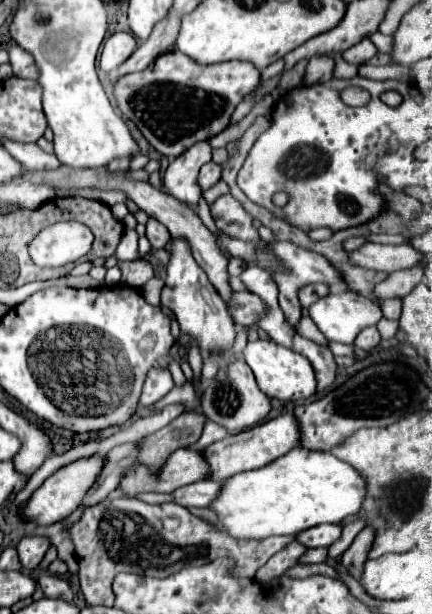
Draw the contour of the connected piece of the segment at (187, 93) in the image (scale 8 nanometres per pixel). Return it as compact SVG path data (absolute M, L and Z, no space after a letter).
M181 51L159 55L143 71L127 73L113 83L113 97L119 111L131 119L143 137L167 157L179 157L197 141L207 141L221 133L247 93L261 83L261 73L253 63L225 61L201 65Z

